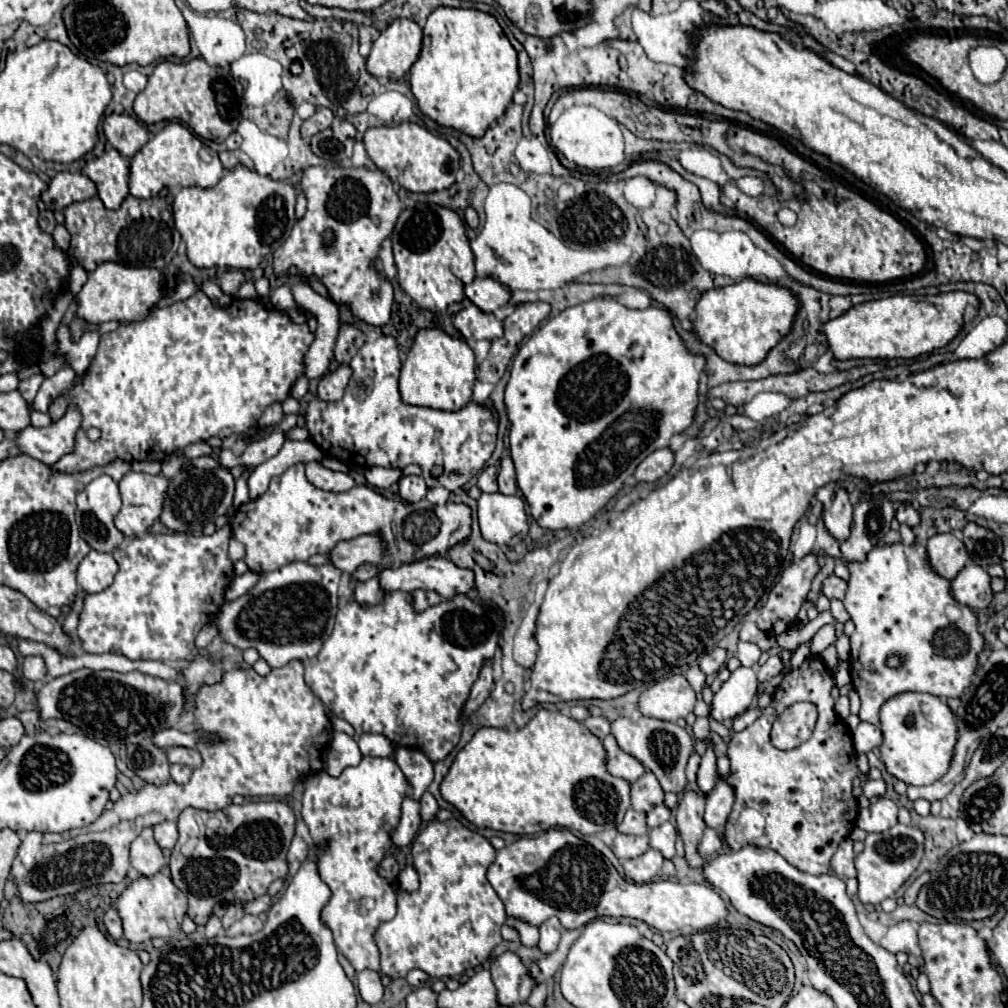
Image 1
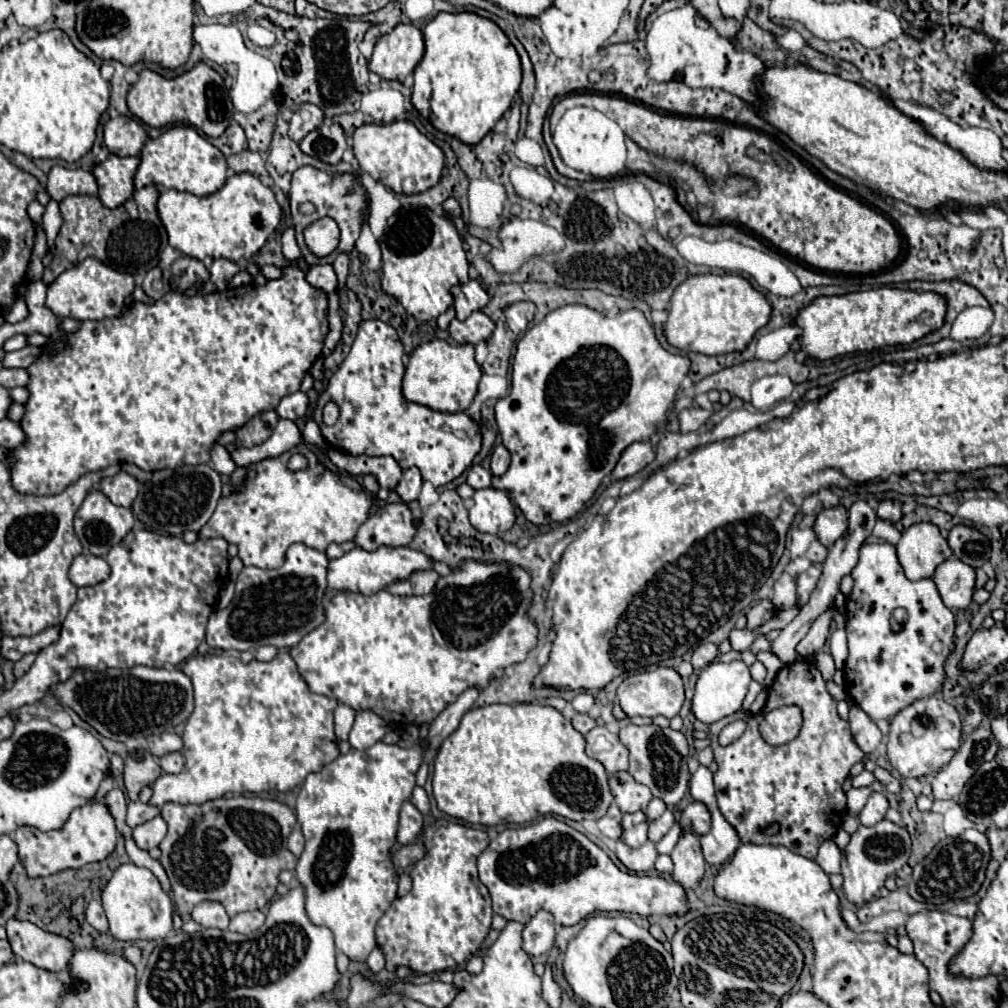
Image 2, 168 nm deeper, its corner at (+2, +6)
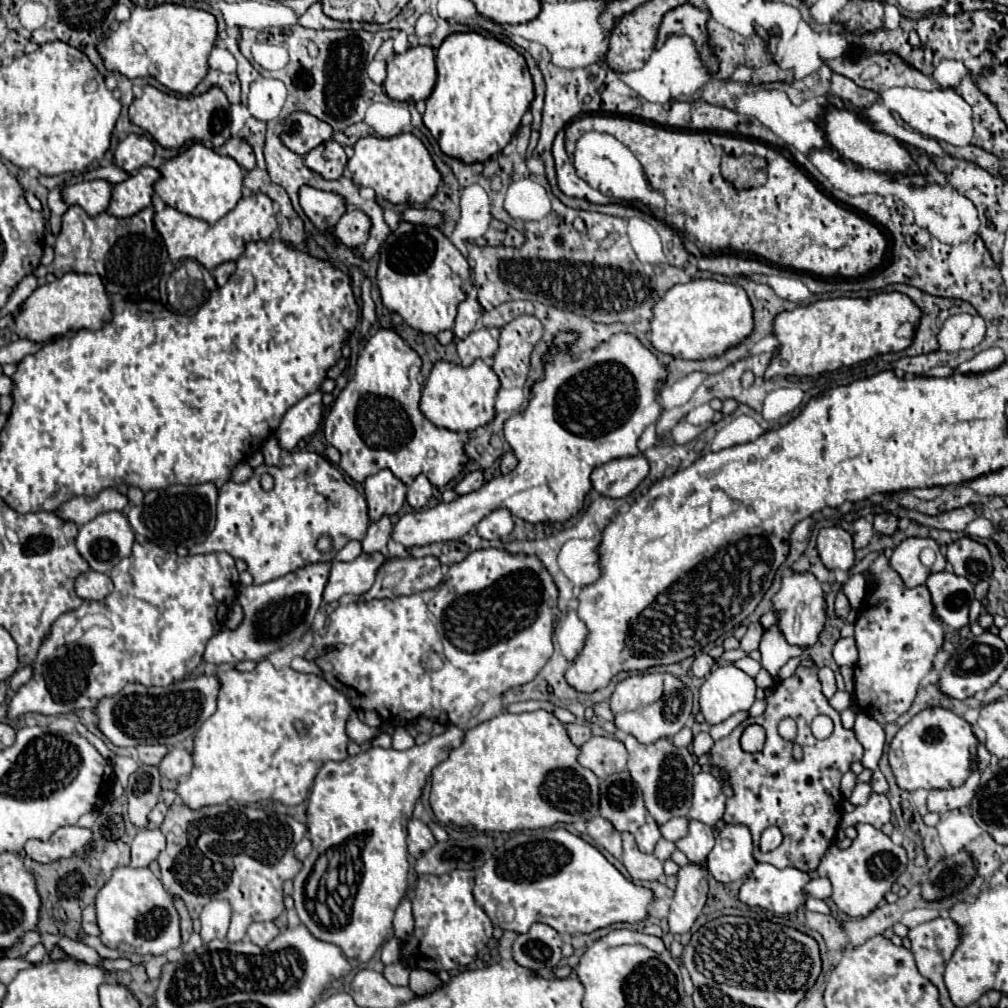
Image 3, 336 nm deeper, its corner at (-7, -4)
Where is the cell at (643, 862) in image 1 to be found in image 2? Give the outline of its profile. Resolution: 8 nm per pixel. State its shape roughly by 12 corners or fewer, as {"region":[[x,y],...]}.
{"region":[[618,840],[616,856],[632,872],[654,868],[658,852],[650,840],[628,848]]}

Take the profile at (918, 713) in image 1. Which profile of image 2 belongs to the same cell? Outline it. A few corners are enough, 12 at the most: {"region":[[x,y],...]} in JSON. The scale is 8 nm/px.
{"region":[[914,700],[886,746],[902,778],[936,774],[960,748],[956,708]]}

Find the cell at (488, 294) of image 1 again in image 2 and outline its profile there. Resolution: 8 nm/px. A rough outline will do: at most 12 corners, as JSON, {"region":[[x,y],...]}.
{"region":[[478,278],[454,286],[458,320],[482,310],[492,294]]}

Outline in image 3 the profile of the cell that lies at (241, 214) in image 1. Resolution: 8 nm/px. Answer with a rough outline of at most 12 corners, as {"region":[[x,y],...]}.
{"region":[[265,194],[215,224],[169,206],[153,216],[171,262],[207,270],[279,228]]}

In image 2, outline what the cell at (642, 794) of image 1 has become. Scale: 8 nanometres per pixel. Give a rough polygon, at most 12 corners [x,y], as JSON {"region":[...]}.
{"region":[[628,772],[610,774],[610,790],[622,812],[644,810],[650,788]]}

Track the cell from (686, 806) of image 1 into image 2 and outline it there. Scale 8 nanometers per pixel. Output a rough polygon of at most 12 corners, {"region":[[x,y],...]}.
{"region":[[692,826],[670,856],[672,878],[686,890],[704,874],[700,836]]}

